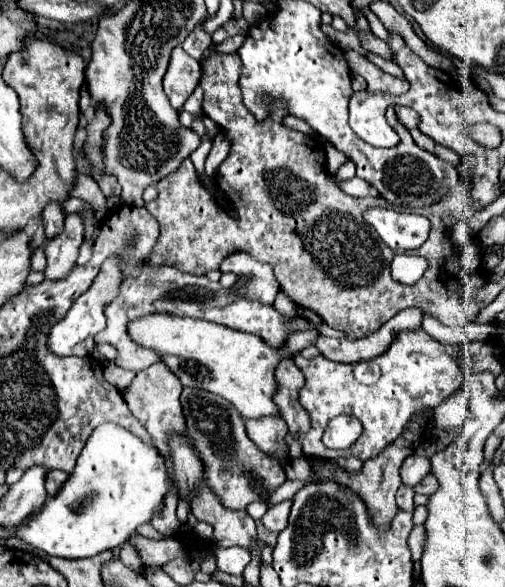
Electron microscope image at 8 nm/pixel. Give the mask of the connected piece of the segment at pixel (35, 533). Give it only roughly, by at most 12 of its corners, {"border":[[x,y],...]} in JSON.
{"border":[[95,428],[17,538],[57,558],[121,546],[163,506],[163,456]]}

